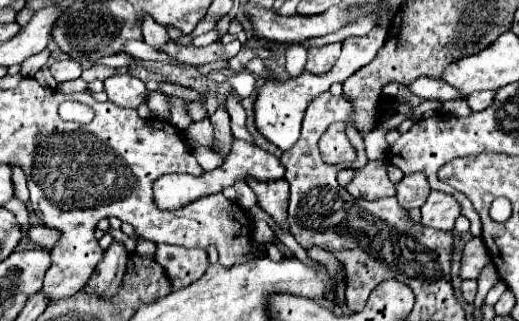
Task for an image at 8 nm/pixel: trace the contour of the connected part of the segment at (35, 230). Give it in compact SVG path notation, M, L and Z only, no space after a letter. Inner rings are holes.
M38 225L38 227L32 227L32 229L28 231L28 237L30 237L36 245L46 247L46 249L52 249L52 245L58 243L58 237L60 237L60 235L62 235L62 233L60 233L58 229L50 229L50 227L46 227L46 225Z

